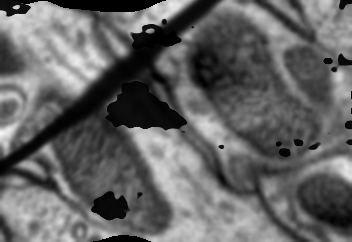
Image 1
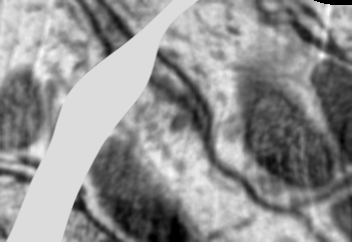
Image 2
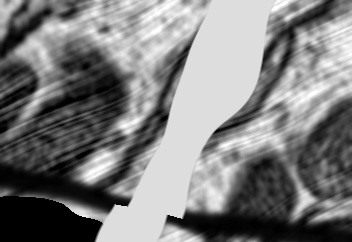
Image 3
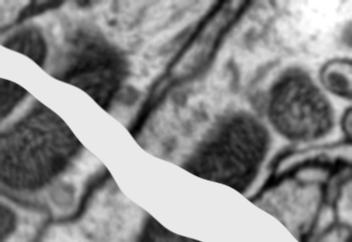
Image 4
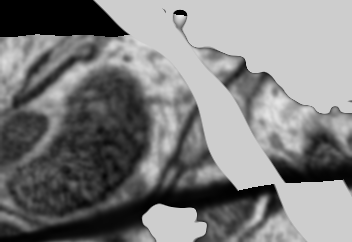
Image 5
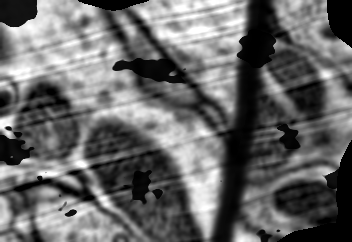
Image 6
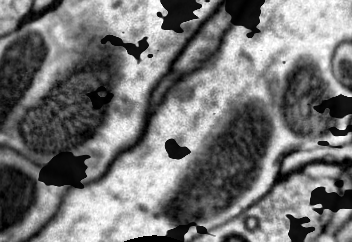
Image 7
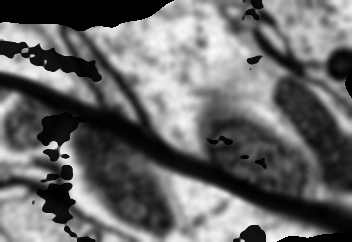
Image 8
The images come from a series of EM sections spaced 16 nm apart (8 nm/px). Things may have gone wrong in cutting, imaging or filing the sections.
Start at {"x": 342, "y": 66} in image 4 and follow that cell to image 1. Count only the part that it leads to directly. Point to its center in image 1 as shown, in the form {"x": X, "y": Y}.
{"x": 3, "y": 105}

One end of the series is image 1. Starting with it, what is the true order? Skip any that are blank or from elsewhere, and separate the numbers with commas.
1, 5, 6, 3, 4, 7, 2, 8

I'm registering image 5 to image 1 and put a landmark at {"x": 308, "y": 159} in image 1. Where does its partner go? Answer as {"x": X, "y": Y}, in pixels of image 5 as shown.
{"x": 15, "y": 211}

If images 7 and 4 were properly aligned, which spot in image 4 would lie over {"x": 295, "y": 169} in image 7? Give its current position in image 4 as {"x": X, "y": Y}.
{"x": 287, "y": 172}

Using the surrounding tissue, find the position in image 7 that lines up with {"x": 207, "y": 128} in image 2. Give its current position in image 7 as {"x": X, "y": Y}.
{"x": 151, "y": 104}

